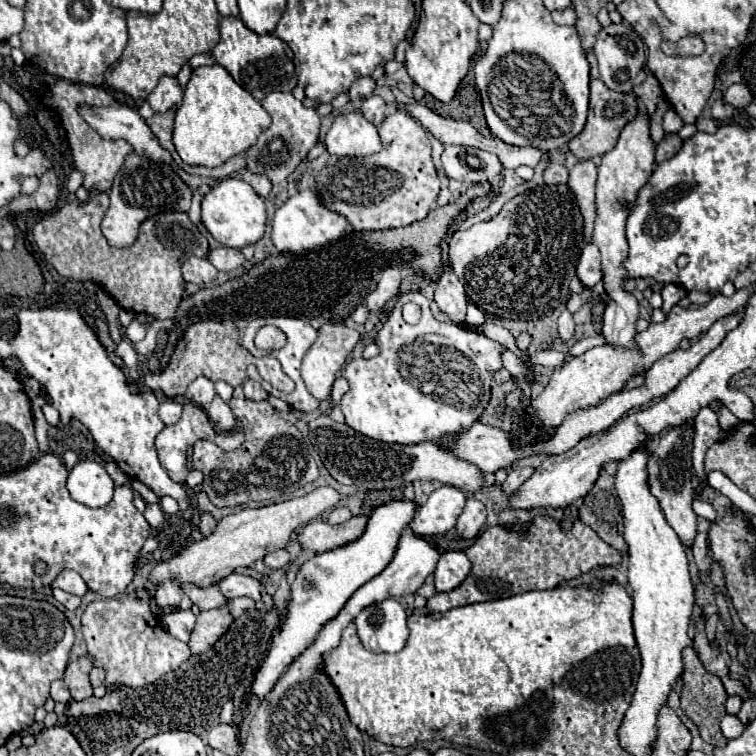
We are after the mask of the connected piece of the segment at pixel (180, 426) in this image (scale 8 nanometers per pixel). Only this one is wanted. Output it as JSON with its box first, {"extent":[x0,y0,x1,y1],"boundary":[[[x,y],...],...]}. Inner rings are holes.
{"extent":[155,403,243,483],"boundary":[[[185,403],[183,405],[183,417],[175,423],[175,425],[169,425],[165,427],[157,439],[155,439],[155,449],[157,449],[157,455],[159,455],[159,461],[163,465],[163,469],[169,473],[169,477],[177,483],[185,483],[185,477],[189,473],[189,467],[187,467],[187,447],[191,447],[195,441],[199,439],[209,439],[213,443],[217,443],[221,449],[225,451],[235,451],[241,443],[243,443],[243,431],[231,431],[231,435],[223,435],[223,433],[217,433],[213,427],[211,427],[211,421],[207,419],[207,413],[193,405],[193,403]]]}

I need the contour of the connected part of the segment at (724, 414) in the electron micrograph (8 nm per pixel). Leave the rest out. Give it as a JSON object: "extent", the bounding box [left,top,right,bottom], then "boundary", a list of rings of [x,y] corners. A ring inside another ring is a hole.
{"extent":[717,407,739,429],"boundary":[[[725,407],[721,411],[717,411],[717,417],[719,417],[721,429],[731,429],[731,427],[735,427],[735,423],[739,423],[739,419],[735,419],[735,415],[731,415],[731,411],[727,411]]]}

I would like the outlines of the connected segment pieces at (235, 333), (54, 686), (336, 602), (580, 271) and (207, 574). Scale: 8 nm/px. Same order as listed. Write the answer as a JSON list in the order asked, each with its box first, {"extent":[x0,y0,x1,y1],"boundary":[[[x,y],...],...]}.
[{"extent":[145,319,255,399],"boundary":[[[208,319],[187,327],[181,341],[175,345],[167,369],[163,373],[145,377],[145,385],[151,387],[155,395],[161,395],[161,399],[173,399],[177,395],[185,395],[189,383],[201,375],[211,381],[227,381],[231,387],[237,387],[247,379],[245,369],[253,361],[255,357],[245,347],[239,345],[239,329],[233,321]]]},{"extent":[51,681,71,703],"boundary":[[[53,681],[51,683],[51,699],[59,701],[59,703],[69,703],[71,701],[71,695],[67,691],[65,681]]]},{"extent":[251,501,417,697],"boundary":[[[391,501],[387,505],[381,505],[373,509],[365,533],[355,543],[319,553],[301,565],[291,585],[287,619],[281,623],[281,631],[273,637],[273,645],[267,659],[255,673],[255,681],[251,685],[253,695],[265,697],[267,691],[271,691],[271,687],[277,683],[279,675],[287,671],[291,661],[299,657],[315,641],[315,635],[321,631],[323,623],[333,619],[361,585],[365,585],[369,579],[379,575],[389,565],[389,561],[395,555],[399,535],[403,527],[411,523],[415,509],[417,507],[413,501]]]},{"extent":[577,243,603,287],"boundary":[[[595,243],[585,245],[577,265],[577,277],[583,287],[595,287],[597,283],[601,283],[603,271],[599,271],[599,249],[595,247]]]},{"extent":[149,487,343,609],"boundary":[[[317,487],[299,499],[289,499],[277,505],[267,505],[257,509],[243,509],[239,513],[223,517],[213,535],[203,537],[197,543],[191,543],[181,555],[155,565],[149,583],[155,589],[157,605],[163,609],[165,607],[191,609],[193,605],[191,599],[179,587],[183,581],[191,581],[199,587],[209,587],[211,583],[225,579],[229,573],[233,573],[233,569],[249,567],[251,563],[263,559],[267,553],[285,549],[287,543],[291,541],[291,535],[297,529],[317,519],[321,513],[335,509],[341,503],[341,499],[343,495],[337,493],[333,487]]]}]

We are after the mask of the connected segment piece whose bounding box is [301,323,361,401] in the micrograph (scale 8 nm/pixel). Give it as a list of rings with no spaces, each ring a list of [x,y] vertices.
[[[323,325],[319,329],[319,339],[313,343],[311,351],[307,351],[305,359],[303,359],[303,367],[301,367],[301,373],[303,373],[303,381],[309,389],[309,393],[319,399],[319,401],[325,401],[329,399],[331,395],[331,387],[333,387],[333,381],[337,379],[341,367],[347,363],[347,357],[351,355],[351,351],[355,349],[357,341],[361,339],[359,331],[355,329],[347,329],[343,325]]]

